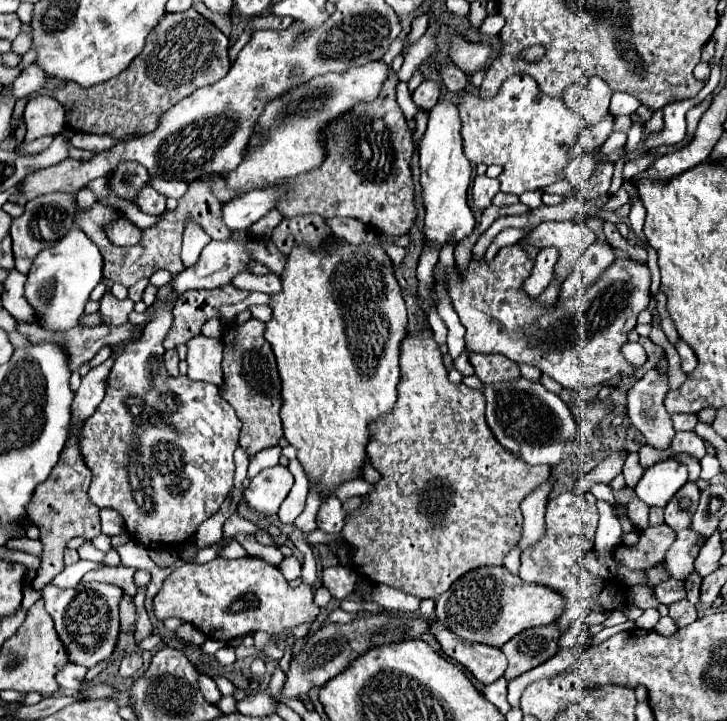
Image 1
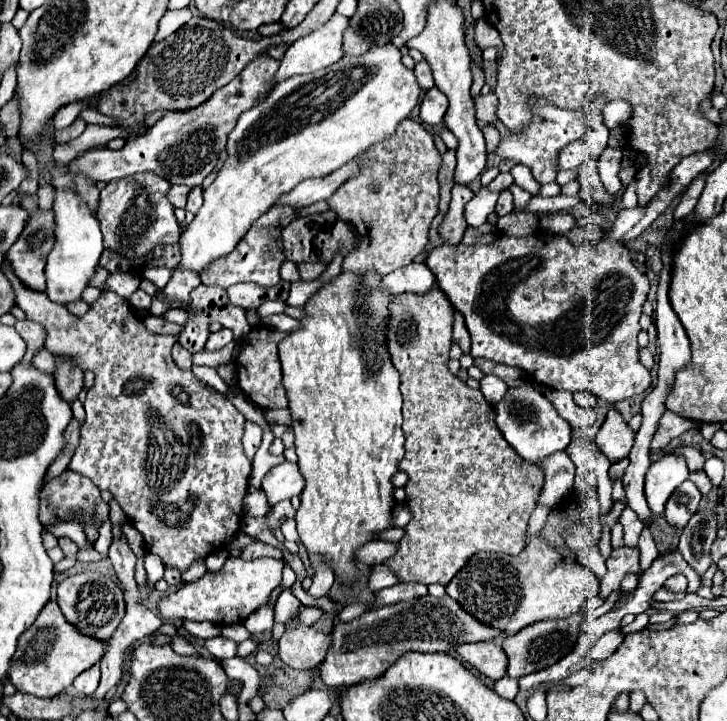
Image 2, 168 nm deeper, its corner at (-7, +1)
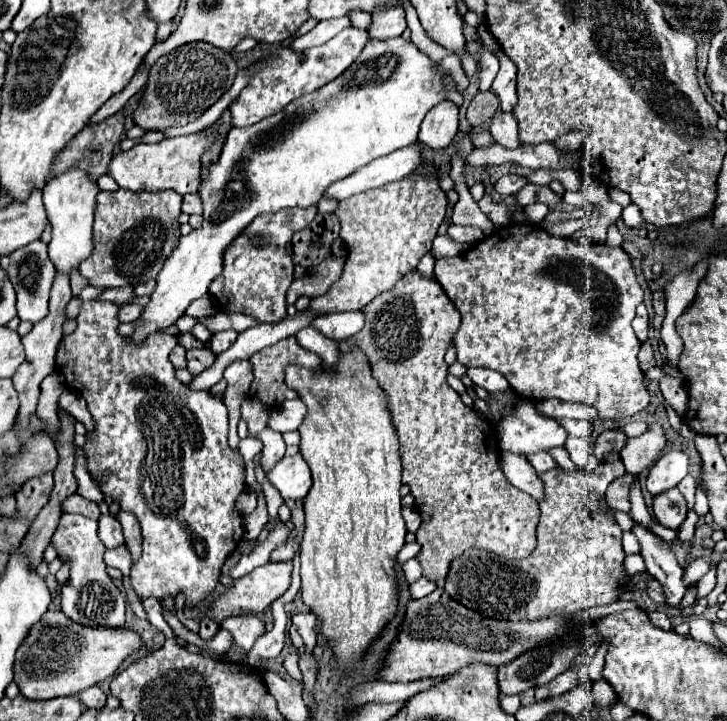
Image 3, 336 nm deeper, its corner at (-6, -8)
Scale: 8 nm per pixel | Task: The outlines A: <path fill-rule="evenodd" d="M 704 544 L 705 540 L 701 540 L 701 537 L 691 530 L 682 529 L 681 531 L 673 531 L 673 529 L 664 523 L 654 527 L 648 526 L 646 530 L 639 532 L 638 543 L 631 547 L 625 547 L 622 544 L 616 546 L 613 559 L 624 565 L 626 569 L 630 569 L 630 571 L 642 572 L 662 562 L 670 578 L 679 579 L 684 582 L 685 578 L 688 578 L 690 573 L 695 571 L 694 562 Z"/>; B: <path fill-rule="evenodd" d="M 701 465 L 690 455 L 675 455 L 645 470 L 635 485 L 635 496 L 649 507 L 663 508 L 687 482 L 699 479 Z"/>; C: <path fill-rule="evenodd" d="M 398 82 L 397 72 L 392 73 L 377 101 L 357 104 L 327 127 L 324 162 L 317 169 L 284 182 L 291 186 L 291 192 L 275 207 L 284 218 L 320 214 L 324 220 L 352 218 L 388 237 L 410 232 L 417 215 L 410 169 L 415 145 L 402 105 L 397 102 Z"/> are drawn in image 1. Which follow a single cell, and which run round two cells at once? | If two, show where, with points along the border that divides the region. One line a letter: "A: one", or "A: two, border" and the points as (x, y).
A: two, border (675, 531), (671, 544), (664, 551), (661, 561)
B: two, border (674, 459), (679, 460), (686, 467), (689, 481)
C: one

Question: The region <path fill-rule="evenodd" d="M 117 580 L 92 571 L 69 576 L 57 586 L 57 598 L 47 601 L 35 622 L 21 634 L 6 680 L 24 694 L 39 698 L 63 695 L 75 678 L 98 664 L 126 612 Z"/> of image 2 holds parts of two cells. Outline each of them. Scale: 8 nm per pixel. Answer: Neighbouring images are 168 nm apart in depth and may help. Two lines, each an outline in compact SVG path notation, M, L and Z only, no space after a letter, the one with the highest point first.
M84 571L69 576L58 584L56 604L59 605L64 619L71 623L76 631L91 639L100 640L100 643L108 643L126 612L123 591L119 587L117 580L96 572Z
M49 600L35 622L18 638L6 680L19 692L39 698L63 695L63 691L73 685L81 672L99 663L106 646L107 643L100 643L100 640L91 639L76 631L73 625L64 619L55 600Z

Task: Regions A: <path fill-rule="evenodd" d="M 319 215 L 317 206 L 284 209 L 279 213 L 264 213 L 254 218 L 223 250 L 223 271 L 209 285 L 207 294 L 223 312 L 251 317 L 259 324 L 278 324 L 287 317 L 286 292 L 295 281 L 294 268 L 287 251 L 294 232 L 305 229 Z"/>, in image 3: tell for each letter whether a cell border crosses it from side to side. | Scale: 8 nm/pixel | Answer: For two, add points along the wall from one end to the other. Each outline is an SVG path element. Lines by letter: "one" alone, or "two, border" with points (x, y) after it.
A: one

